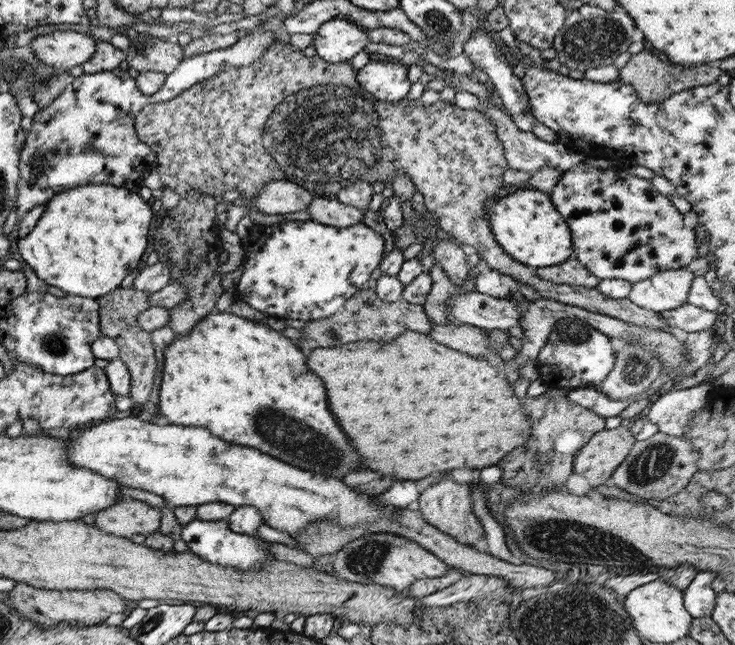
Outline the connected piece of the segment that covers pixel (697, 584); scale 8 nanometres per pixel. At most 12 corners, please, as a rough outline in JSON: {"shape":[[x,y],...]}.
{"shape":[[698,572],[682,591],[691,618],[710,617],[715,573]]}

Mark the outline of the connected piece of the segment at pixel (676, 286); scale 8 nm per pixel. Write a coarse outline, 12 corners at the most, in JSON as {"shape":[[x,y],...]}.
{"shape":[[692,267],[634,282],[626,297],[653,312],[686,302]]}

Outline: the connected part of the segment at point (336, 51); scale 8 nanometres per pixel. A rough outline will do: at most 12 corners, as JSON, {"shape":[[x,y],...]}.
{"shape":[[337,16],[312,35],[327,64],[347,61],[371,33]]}

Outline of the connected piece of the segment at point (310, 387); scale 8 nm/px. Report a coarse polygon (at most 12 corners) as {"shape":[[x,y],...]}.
{"shape":[[209,311],[163,349],[162,422],[363,470],[305,355]]}

